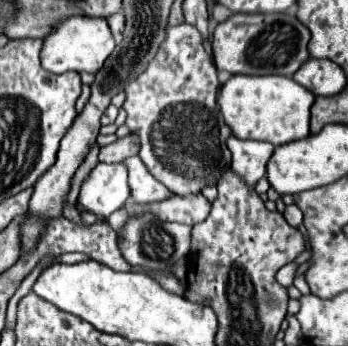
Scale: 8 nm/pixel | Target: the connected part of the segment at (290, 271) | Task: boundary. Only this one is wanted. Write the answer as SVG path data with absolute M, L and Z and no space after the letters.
M290 262L290 264L286 264L284 268L280 268L278 270L278 274L276 274L276 280L282 284L282 286L292 286L294 284L294 278L296 278L296 270L298 270L298 264L296 262Z

